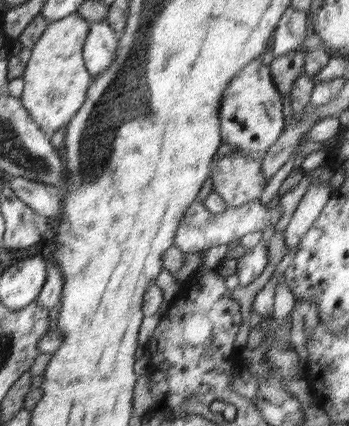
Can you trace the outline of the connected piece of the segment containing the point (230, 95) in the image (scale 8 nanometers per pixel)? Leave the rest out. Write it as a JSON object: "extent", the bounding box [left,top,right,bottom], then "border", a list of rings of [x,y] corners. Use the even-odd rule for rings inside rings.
{"extent":[219,58,284,155],"border":[[[260,58],[251,60],[223,92],[219,108],[222,142],[231,144],[235,153],[245,151],[245,154],[264,155],[284,130],[281,100],[282,97],[271,78],[269,65],[264,65]]]}

